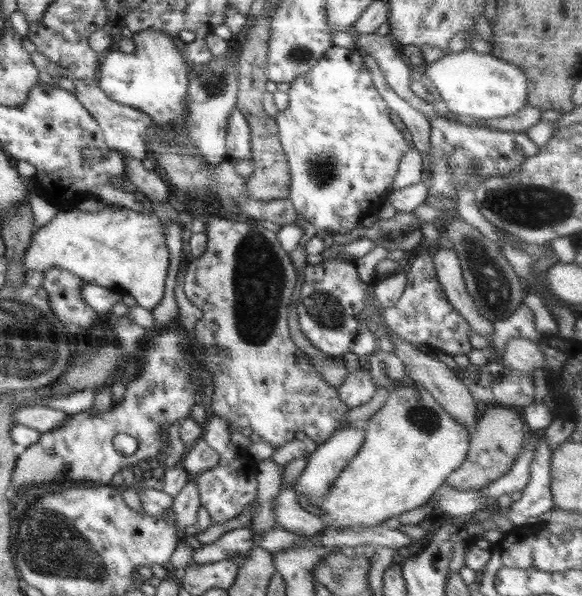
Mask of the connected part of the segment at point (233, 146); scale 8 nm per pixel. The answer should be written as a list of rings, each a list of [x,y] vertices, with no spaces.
[[[235,108],[229,115],[226,134],[226,151],[232,164],[251,157],[251,130],[243,113]]]

